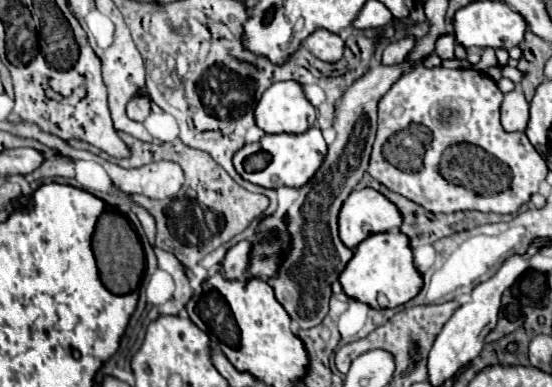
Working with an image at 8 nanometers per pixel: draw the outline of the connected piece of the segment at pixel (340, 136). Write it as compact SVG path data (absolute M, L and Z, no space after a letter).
M403 62L397 66L373 66L367 74L355 80L341 98L339 112L335 116L335 140L329 144L329 152L317 170L317 174L299 188L297 200L289 206L285 214L285 222L289 224L289 252L285 252L281 260L281 276L269 280L277 302L291 316L295 328L313 328L321 324L321 320L329 312L331 284L345 270L347 262L353 258L353 250L347 248L337 230L337 216L355 188L355 184L363 178L371 146L377 130L377 102L391 88L391 84L409 70L411 64Z

